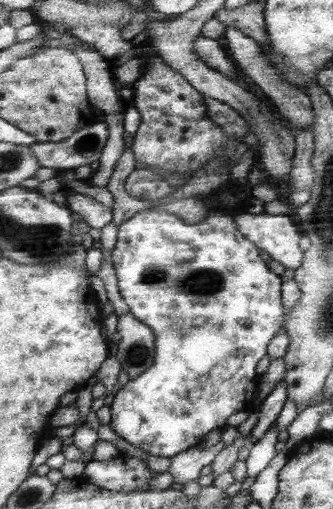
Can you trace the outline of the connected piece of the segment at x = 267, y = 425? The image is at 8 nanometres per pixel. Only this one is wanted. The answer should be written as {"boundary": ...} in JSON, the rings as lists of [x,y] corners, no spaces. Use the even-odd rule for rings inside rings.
{"boundary":[[[282,381],[279,387],[275,388],[275,391],[264,401],[258,408],[259,421],[258,424],[252,430],[252,441],[256,444],[261,441],[271,429],[273,425],[278,423],[281,412],[286,408],[287,402],[290,400],[289,385],[286,381]]]}

